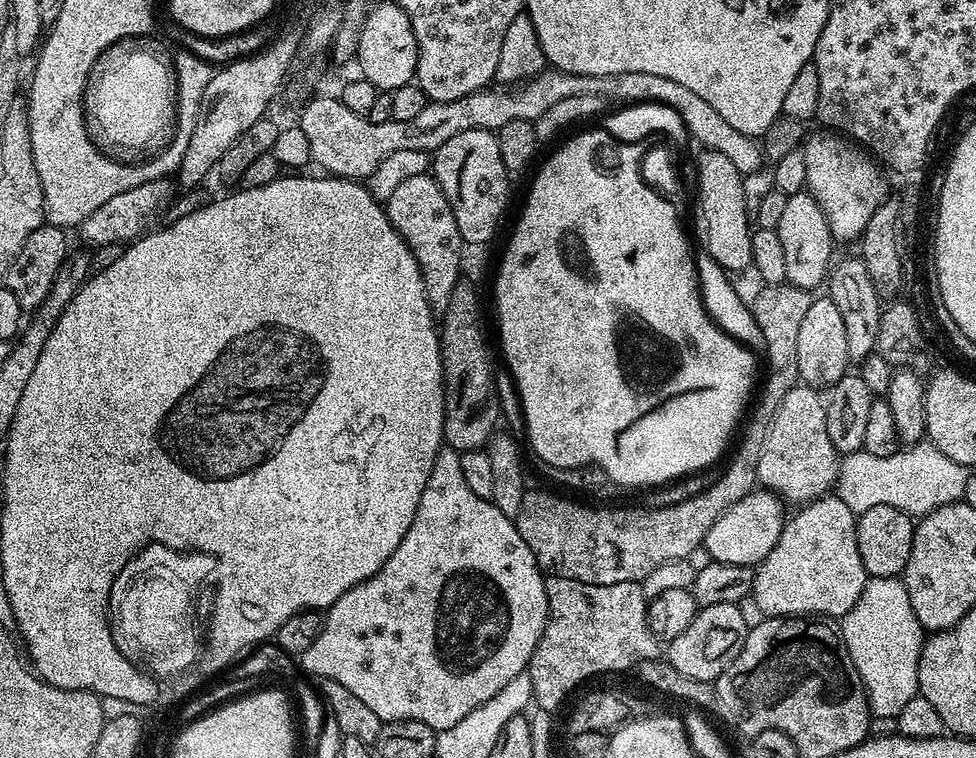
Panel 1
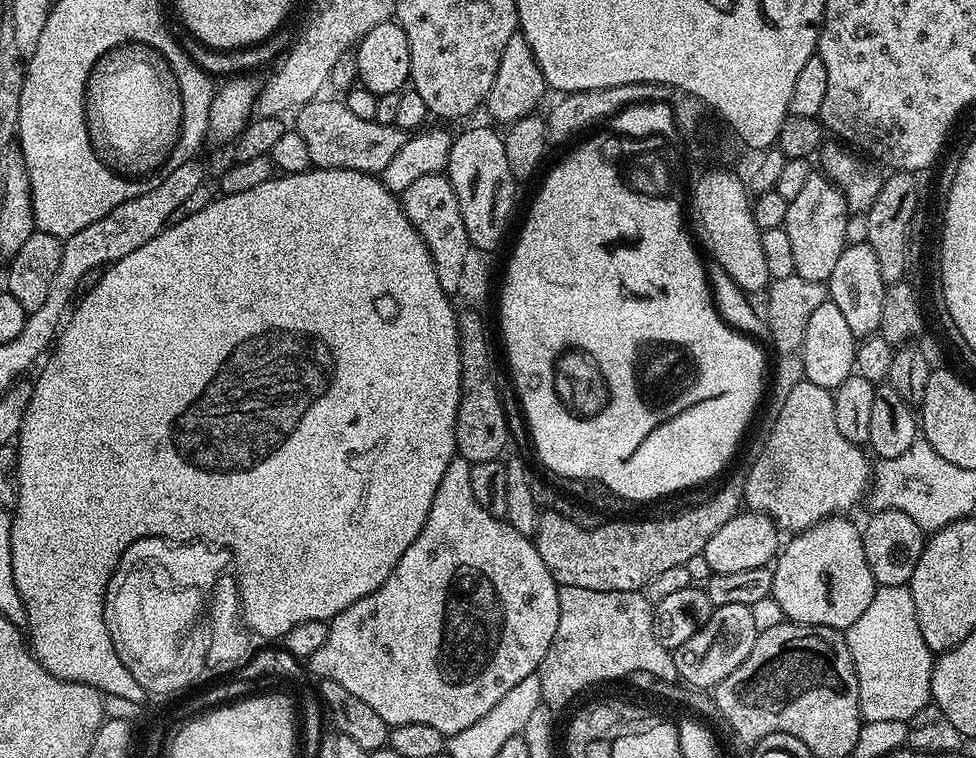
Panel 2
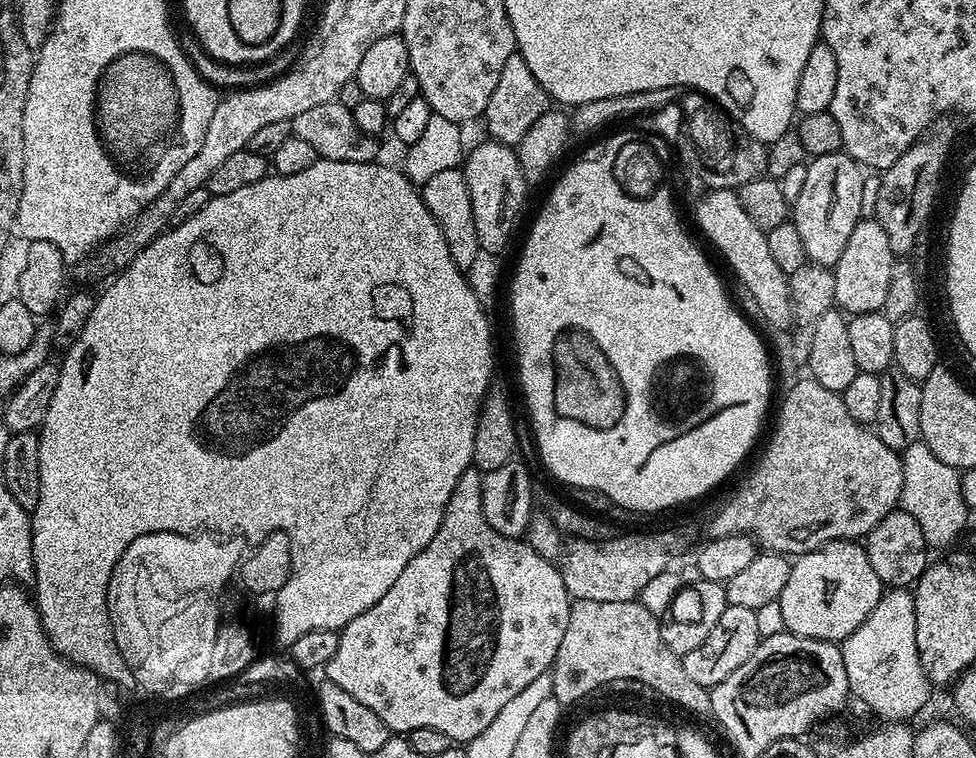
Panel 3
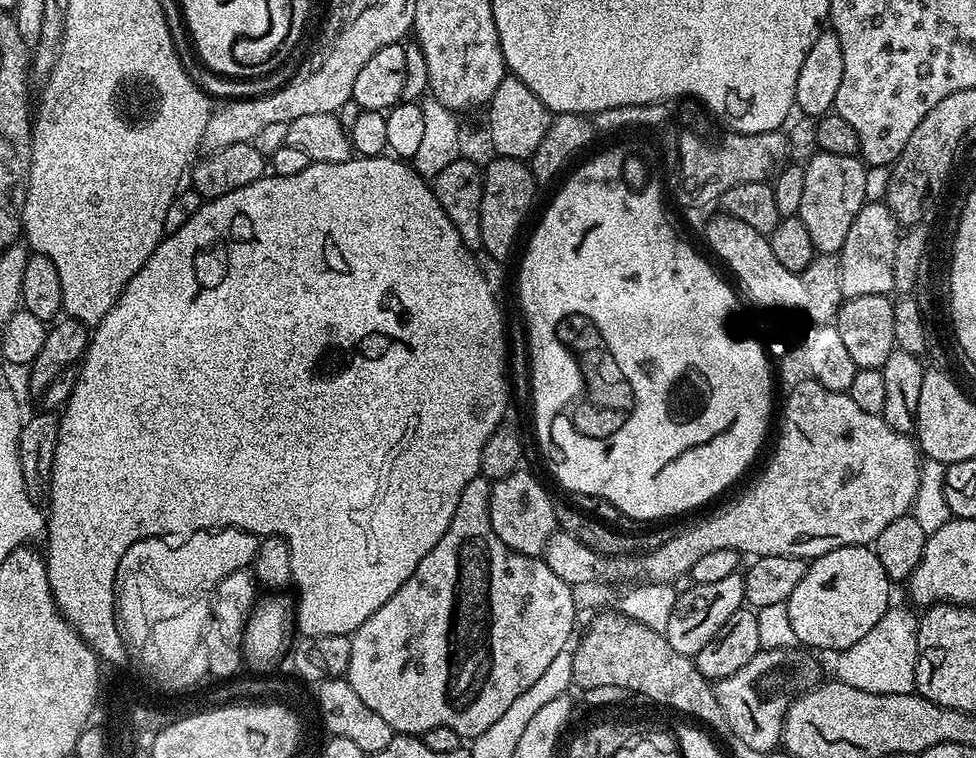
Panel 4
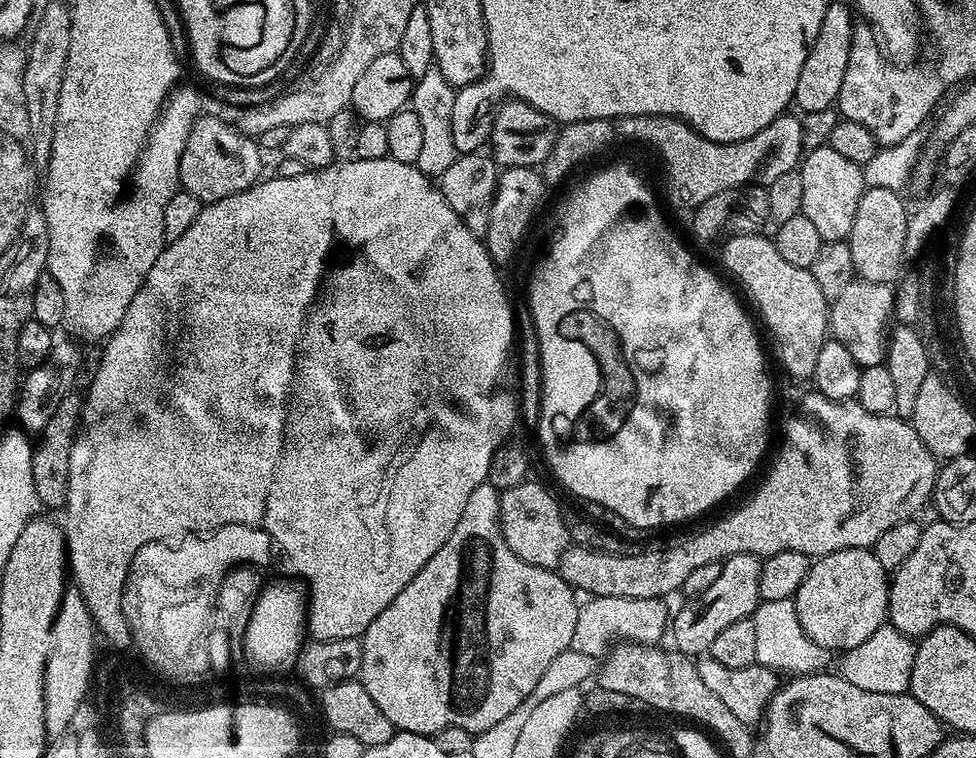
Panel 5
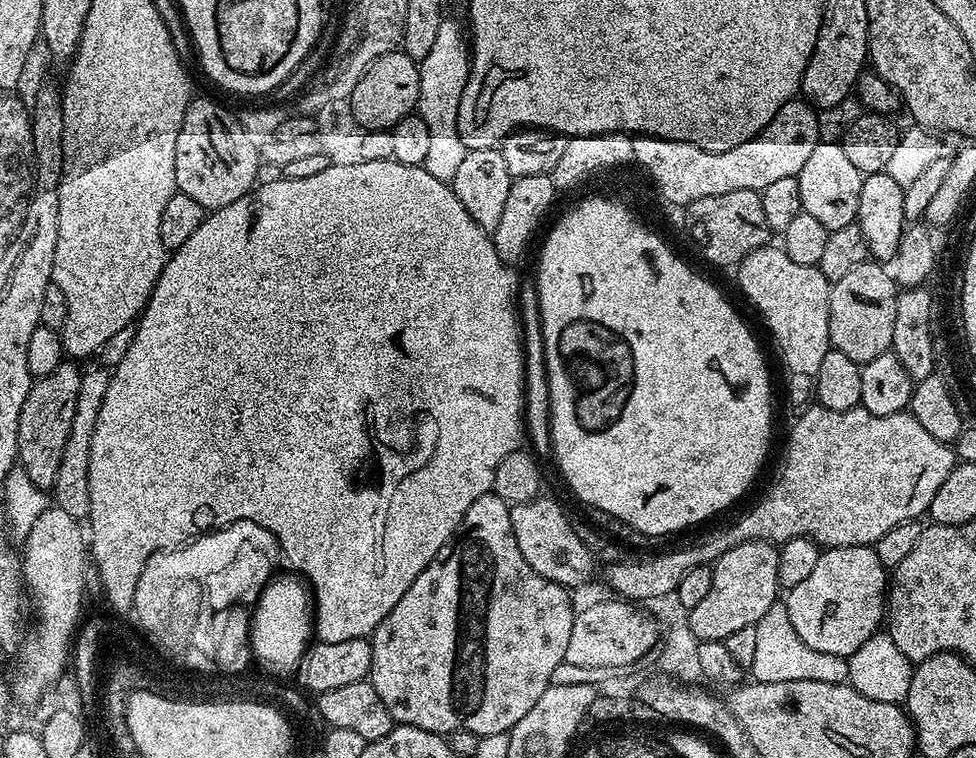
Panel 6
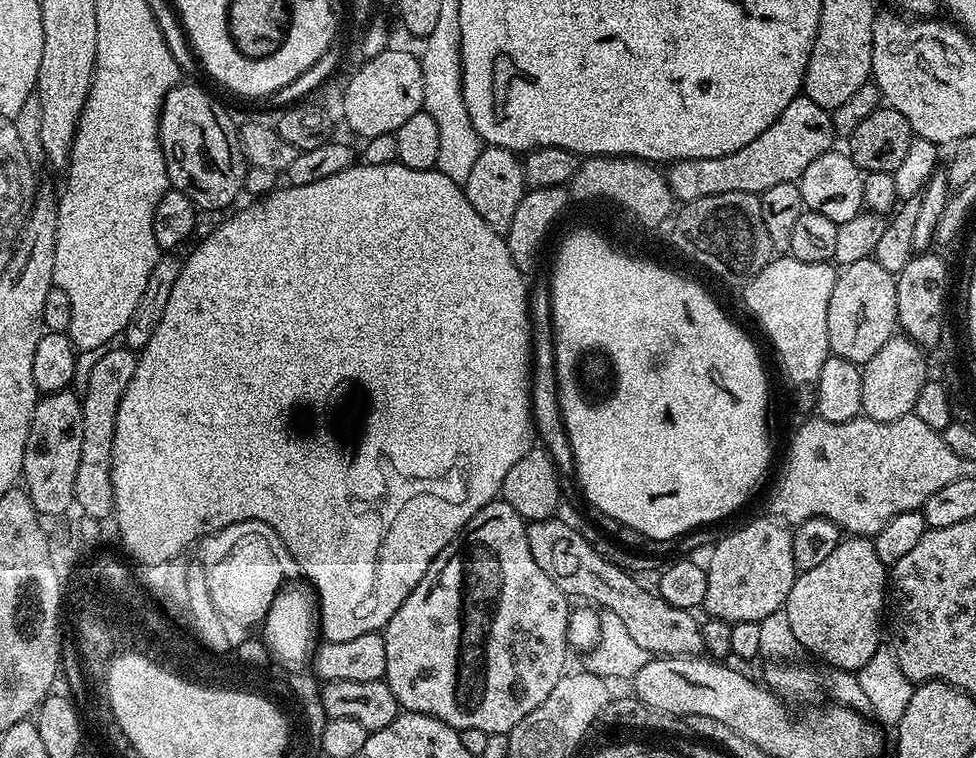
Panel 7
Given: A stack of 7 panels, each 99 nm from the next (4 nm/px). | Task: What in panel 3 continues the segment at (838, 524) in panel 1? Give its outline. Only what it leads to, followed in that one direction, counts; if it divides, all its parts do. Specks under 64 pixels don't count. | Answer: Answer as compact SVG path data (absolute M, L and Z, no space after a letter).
M832 540L813 552L804 552L792 560L790 579L780 595L782 622L787 631L806 638L842 642L878 606L886 591L880 583L863 543L856 540Z

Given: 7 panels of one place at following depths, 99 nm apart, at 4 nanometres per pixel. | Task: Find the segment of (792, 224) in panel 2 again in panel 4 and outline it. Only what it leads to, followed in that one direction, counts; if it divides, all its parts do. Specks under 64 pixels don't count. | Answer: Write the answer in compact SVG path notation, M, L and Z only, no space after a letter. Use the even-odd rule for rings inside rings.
M817 151L803 165L806 187L802 189L802 206L799 217L806 222L810 242L814 242L817 253L836 254L846 242L846 234L858 210L869 199L868 172L863 159ZM868 171L868 172L867 172Z

